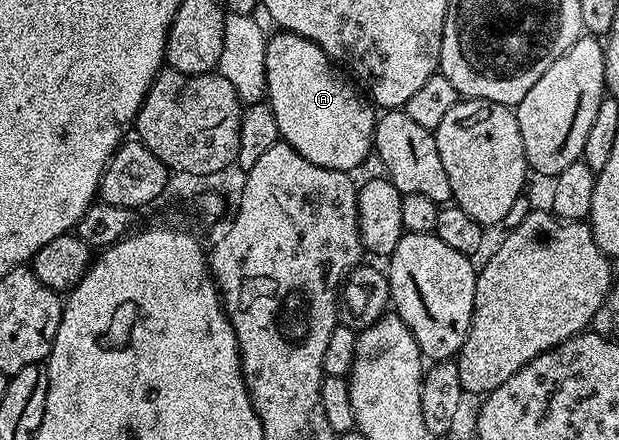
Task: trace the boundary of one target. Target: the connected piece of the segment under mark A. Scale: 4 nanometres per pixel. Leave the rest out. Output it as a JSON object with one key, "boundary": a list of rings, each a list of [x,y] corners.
{"boundary":[[[279,30],[274,34],[278,35],[271,34],[266,40],[266,94],[276,117],[281,142],[296,149],[296,153],[312,161],[312,165],[320,165],[324,169],[357,172],[357,167],[372,155],[375,108],[367,102],[363,92],[328,58],[324,49],[320,49],[320,45],[291,31]]]}

